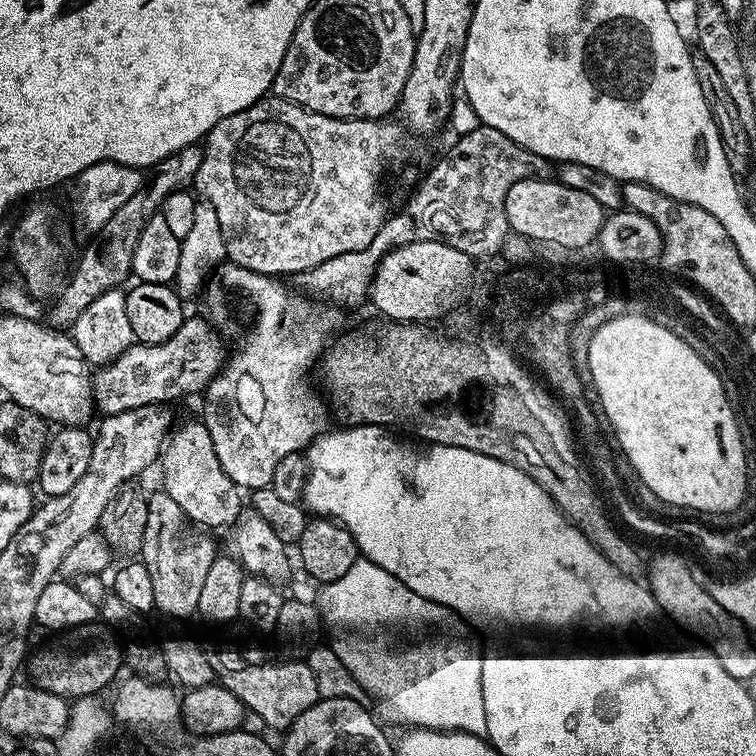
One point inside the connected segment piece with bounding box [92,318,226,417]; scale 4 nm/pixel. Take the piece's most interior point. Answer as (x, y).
(144, 374)

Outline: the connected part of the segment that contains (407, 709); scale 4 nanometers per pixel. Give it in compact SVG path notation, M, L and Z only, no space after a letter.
M357 558L354 566L350 566L350 570L346 570L346 574L342 574L342 578L327 581L321 588L324 589L314 597L314 603L320 613L321 621L327 627L328 624L332 627L332 632L336 635L337 642L340 643L340 646L338 645L340 660L349 669L357 685L363 691L365 688L380 703L381 710L394 723L408 724L404 726L418 728L434 728L445 732L465 732L471 736L481 738L487 737L486 706L484 705L484 695L482 694L482 674L486 671L486 668L482 660L480 664L479 658L472 653L472 648L468 645L468 631L470 631L470 628L461 617L450 614L449 609L440 604L435 604L433 600L423 600L418 594L414 594L414 590L407 588L398 577L390 575L386 570L382 570L382 566L378 566L373 560L367 558Z

